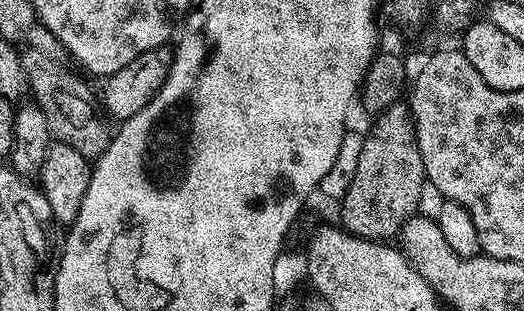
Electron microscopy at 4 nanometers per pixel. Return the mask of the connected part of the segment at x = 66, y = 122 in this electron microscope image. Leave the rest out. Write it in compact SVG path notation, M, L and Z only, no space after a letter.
M23 49L21 56L29 97L34 97L31 98L33 105L44 112L51 139L68 144L68 148L76 148L76 152L88 160L97 160L108 148L112 126L100 105L96 90L85 82L87 79L81 73L73 74L64 63L57 62L42 50Z

